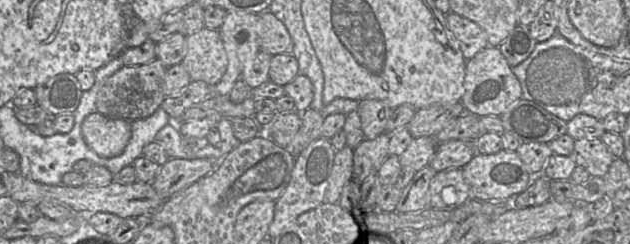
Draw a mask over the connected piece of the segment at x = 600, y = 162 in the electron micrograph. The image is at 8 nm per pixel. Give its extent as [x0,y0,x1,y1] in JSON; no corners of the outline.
[570,138,614,178]

